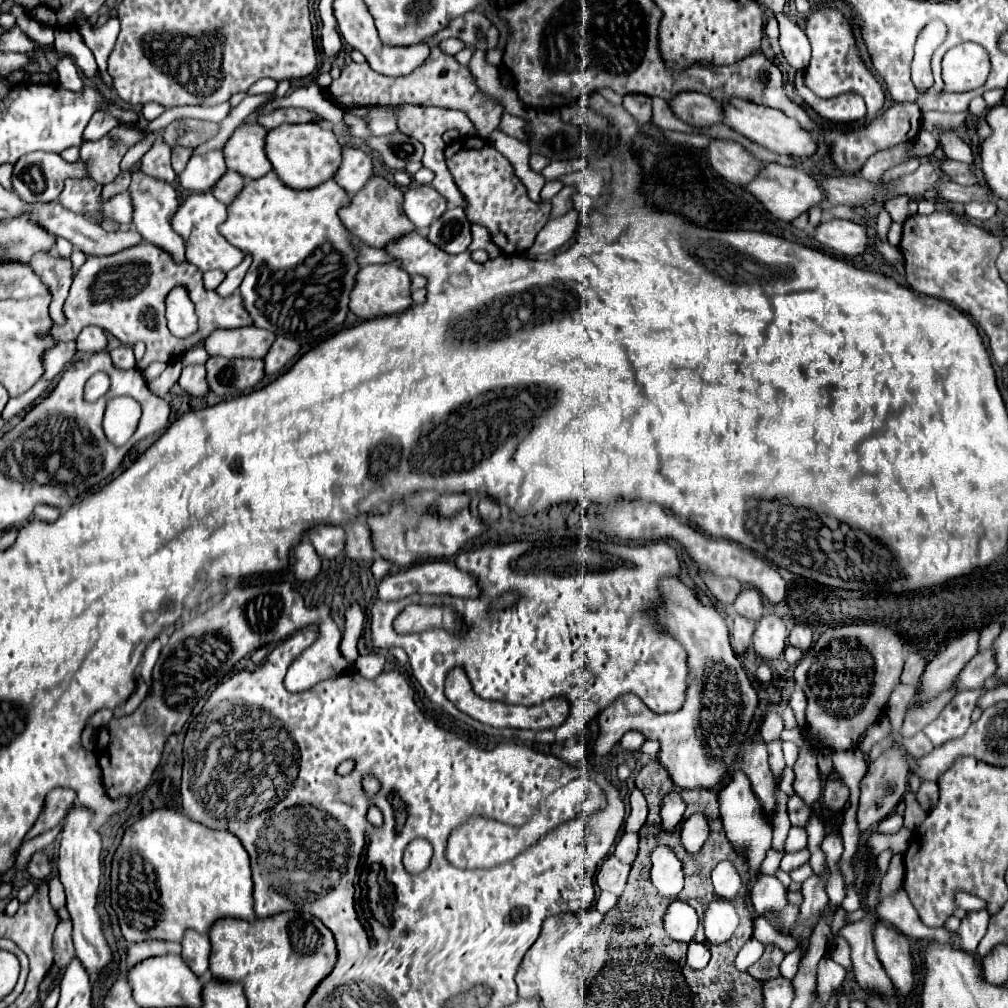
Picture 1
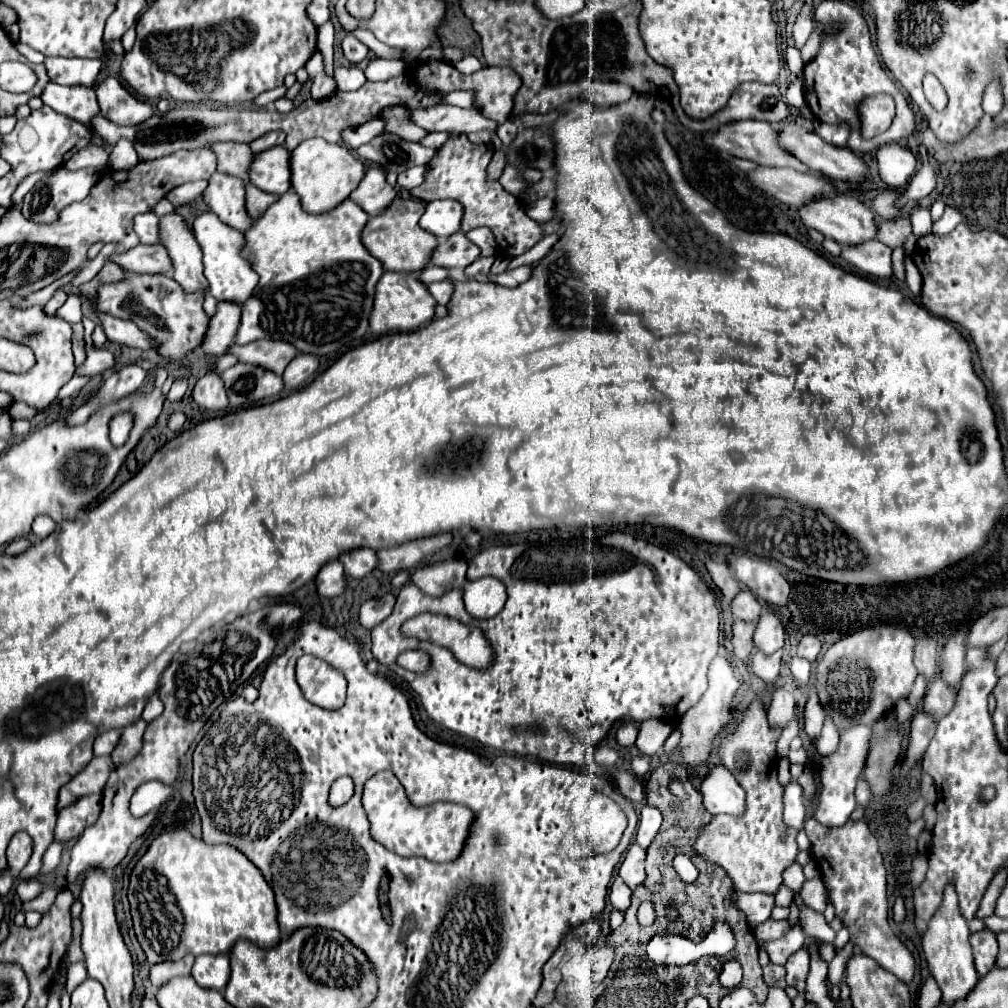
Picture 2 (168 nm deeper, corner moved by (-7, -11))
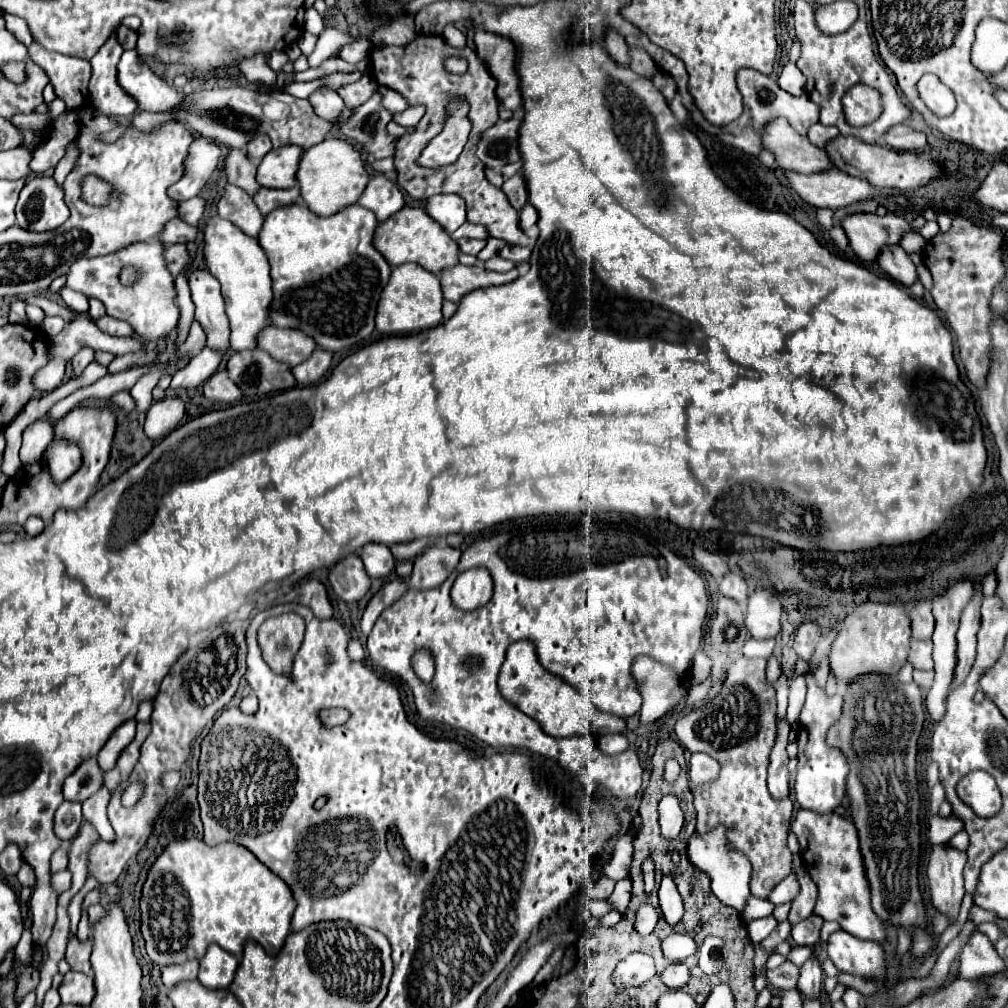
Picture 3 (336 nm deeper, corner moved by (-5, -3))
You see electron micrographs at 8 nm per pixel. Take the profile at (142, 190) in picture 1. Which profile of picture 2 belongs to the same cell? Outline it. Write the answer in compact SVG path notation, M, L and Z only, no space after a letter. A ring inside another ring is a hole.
M177 211L159 217L159 245L169 251L173 265L171 277L185 291L207 289L201 263L201 247L185 223L185 217Z

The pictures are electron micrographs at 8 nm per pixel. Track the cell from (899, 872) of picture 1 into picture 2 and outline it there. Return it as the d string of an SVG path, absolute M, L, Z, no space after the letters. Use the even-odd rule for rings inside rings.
M849 941L828 964L828 980L831 984L839 986L842 983L846 964L855 951L853 943Z

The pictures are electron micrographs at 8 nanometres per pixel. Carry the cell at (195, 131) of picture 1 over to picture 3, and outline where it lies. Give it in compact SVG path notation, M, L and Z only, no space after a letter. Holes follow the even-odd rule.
M231 149L227 155L227 161L225 161L225 171L227 171L229 183L247 191L251 197L261 189L261 185L255 179L257 163L251 161L245 151Z

